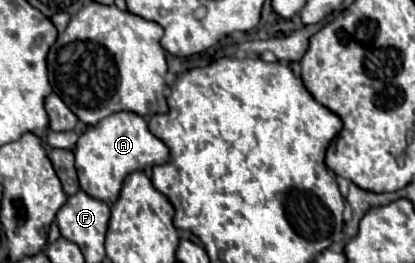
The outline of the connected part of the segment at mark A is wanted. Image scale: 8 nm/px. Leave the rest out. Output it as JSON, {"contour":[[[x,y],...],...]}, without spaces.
{"contour":[[[114,112],[102,118],[98,124],[88,126],[76,142],[74,156],[80,188],[90,196],[102,198],[110,204],[114,198],[118,198],[118,190],[122,188],[126,174],[134,170],[148,172],[158,162],[166,162],[166,154],[166,144],[148,130],[148,124],[142,116],[136,112]]]}

